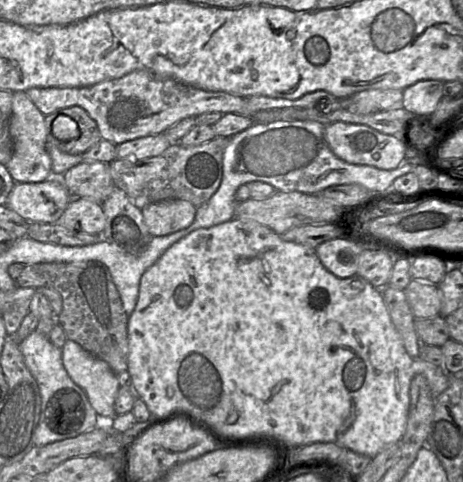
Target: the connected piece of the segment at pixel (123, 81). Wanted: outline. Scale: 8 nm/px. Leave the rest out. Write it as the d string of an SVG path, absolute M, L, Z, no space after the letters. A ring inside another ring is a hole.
M133 71L82 87L33 87L25 93L45 116L65 107L82 107L96 122L102 139L115 145L164 133L184 118L207 112L246 114L245 98L221 91L207 91L149 71Z

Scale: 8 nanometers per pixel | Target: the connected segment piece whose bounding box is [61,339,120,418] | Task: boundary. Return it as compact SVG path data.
M67 339L61 348L62 362L70 378L86 393L99 416L114 418L114 403L120 384L107 362Z

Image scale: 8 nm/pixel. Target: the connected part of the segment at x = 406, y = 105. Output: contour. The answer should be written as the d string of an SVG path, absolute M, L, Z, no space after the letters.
M422 80L403 89L403 108L414 113L420 119L431 115L443 97L444 82Z

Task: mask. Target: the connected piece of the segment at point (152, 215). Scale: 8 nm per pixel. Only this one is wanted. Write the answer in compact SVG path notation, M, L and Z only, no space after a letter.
M180 199L164 200L141 209L145 225L152 236L166 236L185 229L195 219L197 207Z

